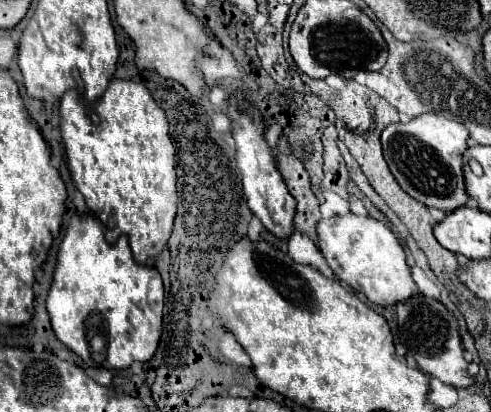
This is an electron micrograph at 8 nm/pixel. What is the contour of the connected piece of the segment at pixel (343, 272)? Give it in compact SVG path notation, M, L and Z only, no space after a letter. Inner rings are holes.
M355 213L335 215L317 223L317 237L319 251L323 253L337 279L351 285L353 291L363 291L371 303L395 305L397 301L405 301L417 295L417 285L411 279L405 251L385 223Z

